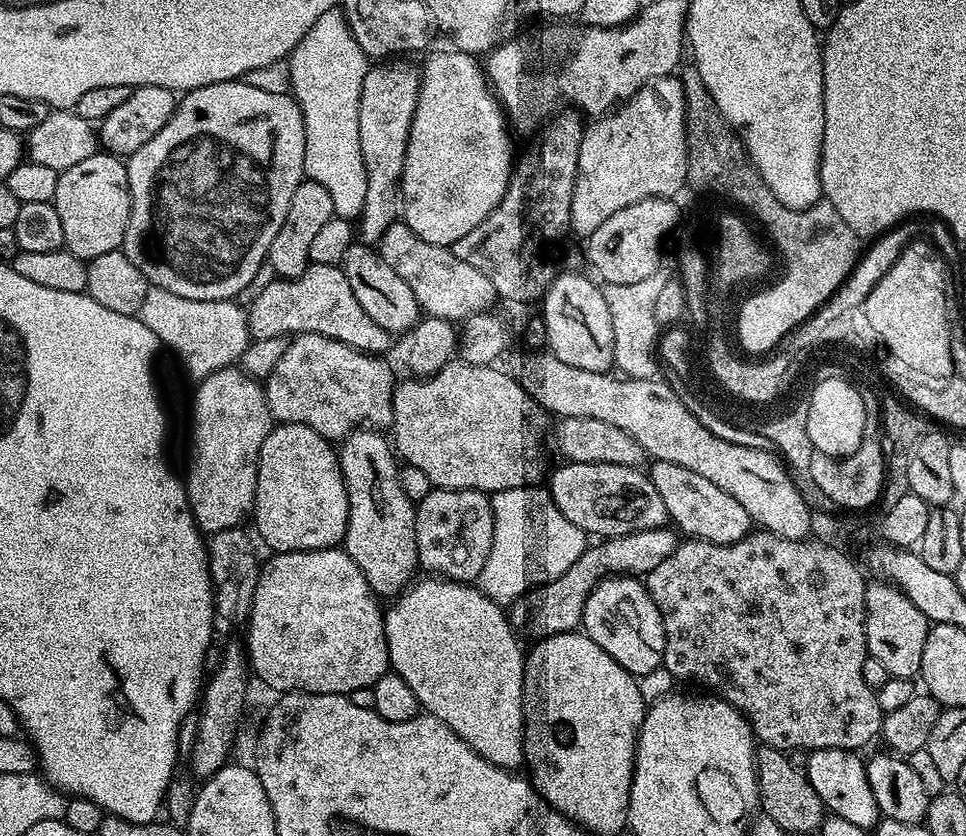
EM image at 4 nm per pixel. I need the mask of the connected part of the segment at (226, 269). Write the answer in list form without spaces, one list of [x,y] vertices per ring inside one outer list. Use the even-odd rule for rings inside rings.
[[[244,78],[214,82],[210,86],[192,88],[183,93],[177,99],[170,122],[166,122],[166,126],[162,126],[162,130],[158,130],[158,134],[154,134],[154,138],[146,142],[146,146],[142,146],[133,156],[127,157],[128,192],[132,196],[132,209],[122,251],[130,258],[130,262],[134,262],[134,266],[138,266],[138,270],[142,270],[149,285],[170,290],[170,294],[195,300],[231,300],[239,297],[238,294],[243,288],[251,286],[252,279],[260,272],[260,267],[265,267],[270,242],[274,242],[278,230],[282,230],[282,222],[286,222],[294,190],[298,190],[298,186],[305,179],[306,130],[302,110],[287,91],[271,92],[268,88],[259,88],[256,84],[247,84],[248,82]]]

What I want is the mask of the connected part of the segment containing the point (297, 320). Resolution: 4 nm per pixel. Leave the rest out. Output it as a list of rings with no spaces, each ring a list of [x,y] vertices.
[[[309,263],[308,269],[298,278],[286,280],[283,278],[272,278],[272,281],[257,294],[252,300],[252,305],[247,305],[246,315],[248,318],[248,330],[252,340],[265,340],[266,338],[295,338],[303,334],[324,335],[326,338],[336,339],[356,351],[384,354],[394,340],[393,333],[382,330],[358,306],[358,298],[354,298],[354,290],[350,290],[350,282],[346,278],[343,267],[334,264],[313,264]]]

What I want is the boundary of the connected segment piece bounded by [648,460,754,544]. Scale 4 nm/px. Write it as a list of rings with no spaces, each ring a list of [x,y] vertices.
[[[653,461],[648,475],[654,488],[662,497],[671,523],[693,539],[706,540],[715,544],[733,544],[748,536],[753,522],[741,505],[726,490],[719,489],[714,482],[707,481],[702,474],[688,470],[677,463]]]

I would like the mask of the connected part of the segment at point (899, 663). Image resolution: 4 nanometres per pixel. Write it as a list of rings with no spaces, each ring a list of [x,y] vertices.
[[[888,582],[868,584],[864,623],[868,654],[871,659],[886,666],[889,676],[919,677],[922,646],[926,646],[929,627],[930,621],[922,614],[922,610],[918,610],[918,606],[914,606],[914,602],[910,602],[910,598],[899,588]]]

